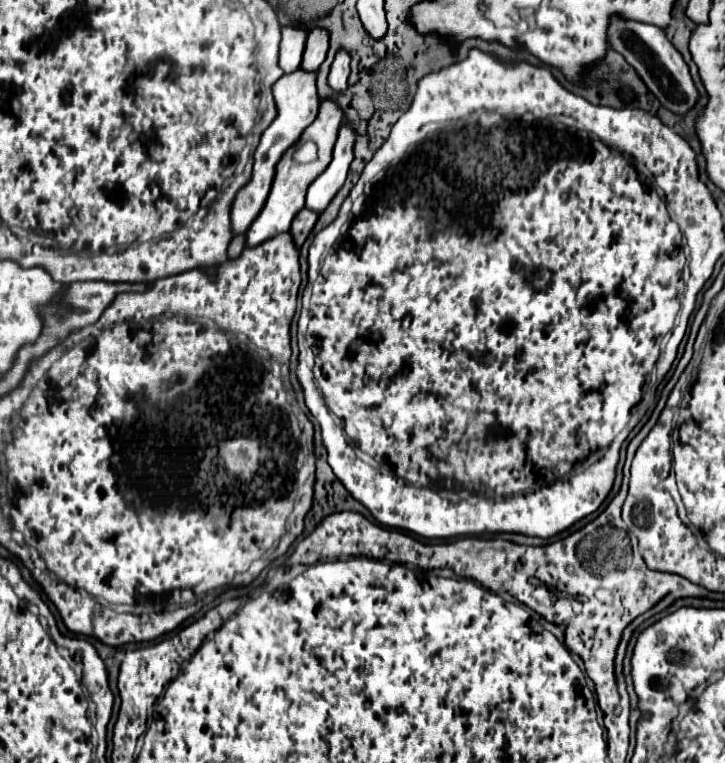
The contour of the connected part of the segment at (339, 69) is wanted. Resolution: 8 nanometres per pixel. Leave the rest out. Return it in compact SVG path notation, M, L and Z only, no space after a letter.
M339 51L329 73L329 87L337 93L343 93L347 89L347 77L349 77L349 53Z

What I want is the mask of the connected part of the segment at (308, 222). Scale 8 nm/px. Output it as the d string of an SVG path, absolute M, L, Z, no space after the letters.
M301 209L301 211L295 215L289 233L291 233L291 237L293 237L293 241L295 241L297 247L301 247L301 245L305 243L305 239L307 239L307 235L309 235L309 231L313 229L315 221L317 221L317 213L307 211L307 209Z

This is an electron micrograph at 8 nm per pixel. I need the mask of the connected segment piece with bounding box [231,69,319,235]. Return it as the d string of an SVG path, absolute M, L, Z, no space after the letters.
M297 69L289 75L283 75L273 85L277 117L273 119L273 123L261 135L261 143L255 151L255 163L253 163L253 173L251 173L249 183L245 187L241 187L235 195L235 199L233 199L233 205L231 205L231 231L233 231L233 235L245 233L249 229L249 225L253 223L257 213L263 209L263 203L269 195L277 161L281 159L281 155L291 145L295 145L299 141L303 131L315 121L317 111L319 111L319 97L317 97L317 89L315 89L315 77L317 75L309 75L301 69Z

